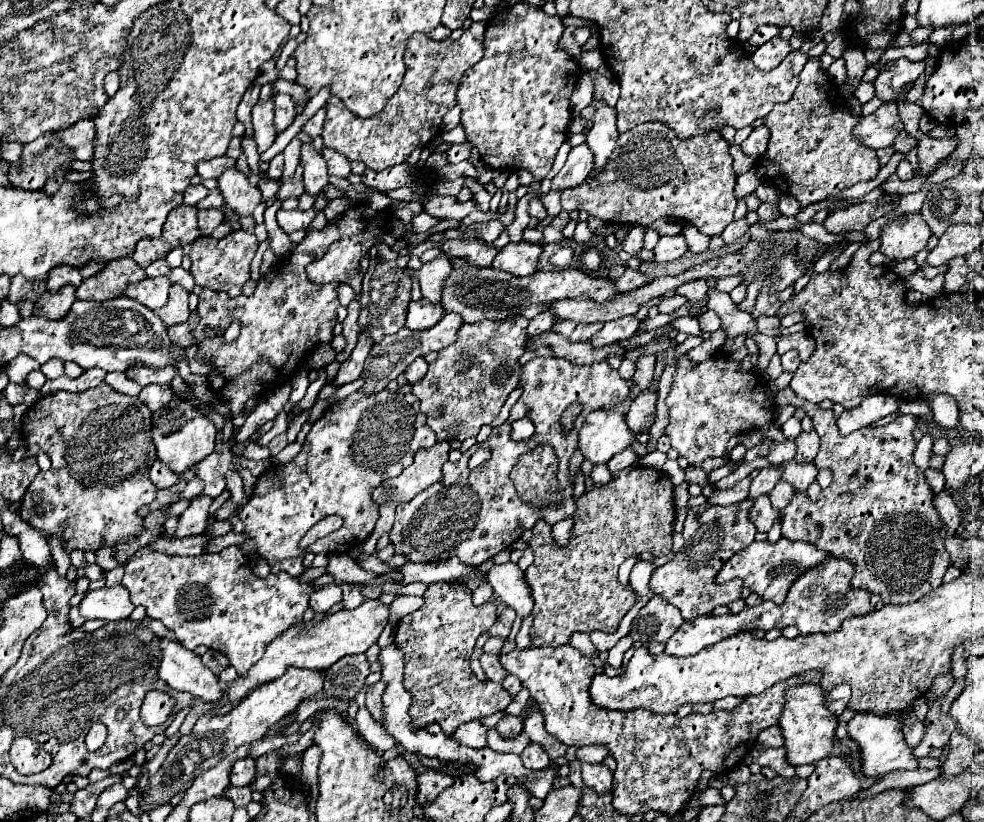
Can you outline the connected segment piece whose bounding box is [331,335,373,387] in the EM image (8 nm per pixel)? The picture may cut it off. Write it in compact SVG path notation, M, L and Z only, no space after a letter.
M359 335L359 341L357 341L355 349L353 349L351 355L341 363L335 379L331 381L335 387L341 387L341 385L345 385L345 383L351 383L351 381L355 381L355 379L359 377L359 373L361 373L361 369L363 369L363 363L365 363L365 359L367 359L367 355L369 355L369 351L371 351L371 345L373 345L373 341L371 341L367 335Z

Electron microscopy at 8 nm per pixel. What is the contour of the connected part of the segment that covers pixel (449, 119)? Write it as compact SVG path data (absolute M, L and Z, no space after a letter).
M459 105L451 107L451 111L443 115L443 131L451 131L453 127L457 127L459 125L459 115L461 115Z

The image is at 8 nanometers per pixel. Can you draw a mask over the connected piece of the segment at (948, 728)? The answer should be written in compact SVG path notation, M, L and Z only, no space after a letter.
M955 679L949 691L945 691L941 697L933 697L929 713L923 721L925 735L919 741L919 745L913 747L915 757L927 757L935 749L943 749L949 743L949 737L953 733L953 721L947 717L947 711L951 703L957 699L957 695L963 691L963 687L965 687L965 679Z

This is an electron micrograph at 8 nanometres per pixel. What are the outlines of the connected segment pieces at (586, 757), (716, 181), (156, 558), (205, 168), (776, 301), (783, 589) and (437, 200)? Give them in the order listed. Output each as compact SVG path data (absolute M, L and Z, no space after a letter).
M589 745L577 749L577 759L581 763L601 763L603 757L607 757L607 747L603 745Z
M641 123L633 127L633 131L619 135L617 147L613 149L603 175L599 175L599 187L589 189L583 183L581 187L561 191L561 205L563 211L587 211L609 223L639 221L643 227L649 227L659 217L673 217L695 225L705 235L719 235L733 221L737 203L733 195L737 175L731 169L731 161L729 143L721 137L719 131L707 131L705 135L695 135L681 141L669 141L669 127L665 123Z
M145 545L137 549L137 553L125 565L121 585L129 591L135 605L143 605L147 609L147 617L159 619L187 649L195 651L199 645L205 645L223 651L229 655L229 663L239 675L245 675L245 671L249 671L249 667L261 659L269 641L273 641L293 623L303 621L303 613L309 607L309 591L315 591L315 587L309 583L299 583L297 577L289 577L285 571L271 573L265 579L255 577L251 567L241 557L239 547L227 547L221 553L205 553L199 557L181 557L165 555Z
M215 157L215 159L209 159L209 161L201 161L197 163L197 173L207 179L207 177L219 177L223 171L227 171L229 167L235 167L235 159L229 159L229 157Z
M787 287L785 291L777 293L777 295L769 295L769 293L761 291L759 297L757 297L757 303L755 303L753 311L751 311L751 317L757 319L757 317L761 317L761 315L775 315L777 309L779 309L791 295L793 295L793 287Z
M781 537L777 543L753 541L749 547L735 553L723 565L723 569L717 573L717 583L725 583L729 579L741 577L745 587L753 589L753 593L781 605L785 601L787 591L791 589L793 581L797 577L801 577L805 571L823 565L827 559L829 559L829 553L813 547L813 543L807 543L807 541L791 541L791 539L785 539L785 537Z
M431 195L429 201L425 203L425 211L429 215L437 217L437 219L445 217L445 219L461 221L469 213L477 211L477 203L475 203L475 199L469 199L465 203L459 203L455 197L437 197L437 195Z

